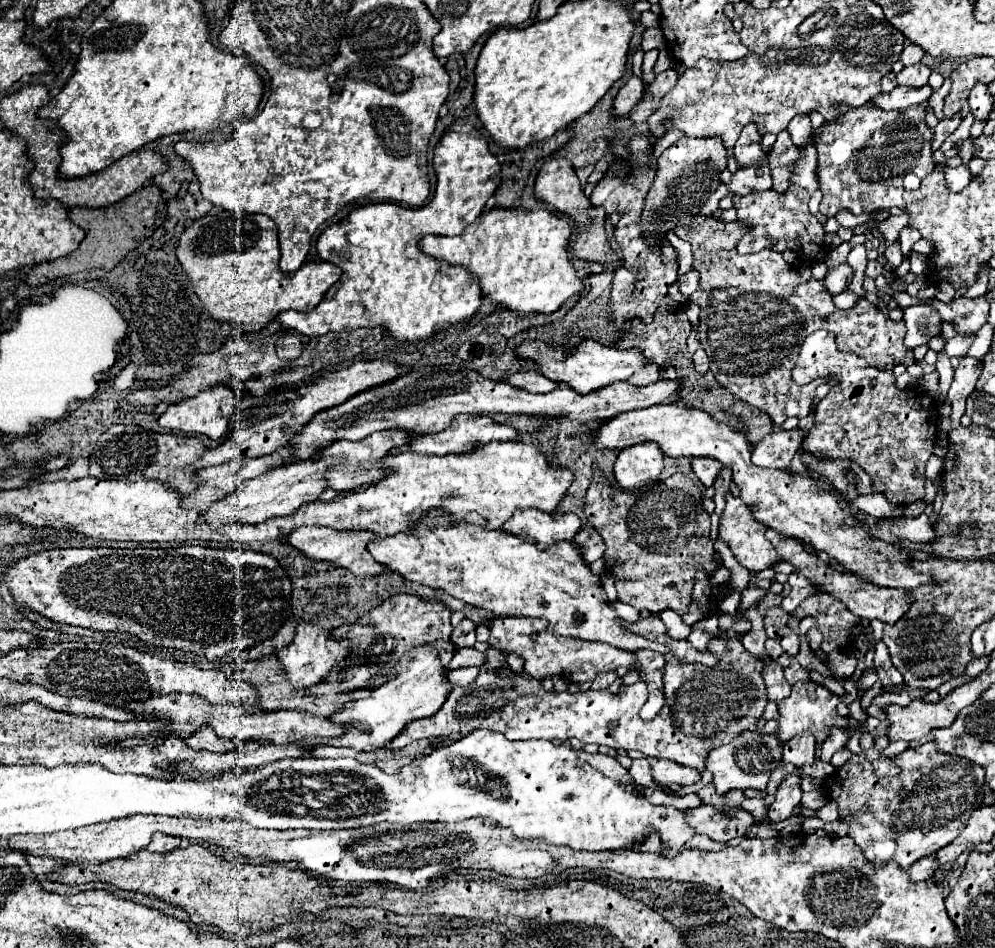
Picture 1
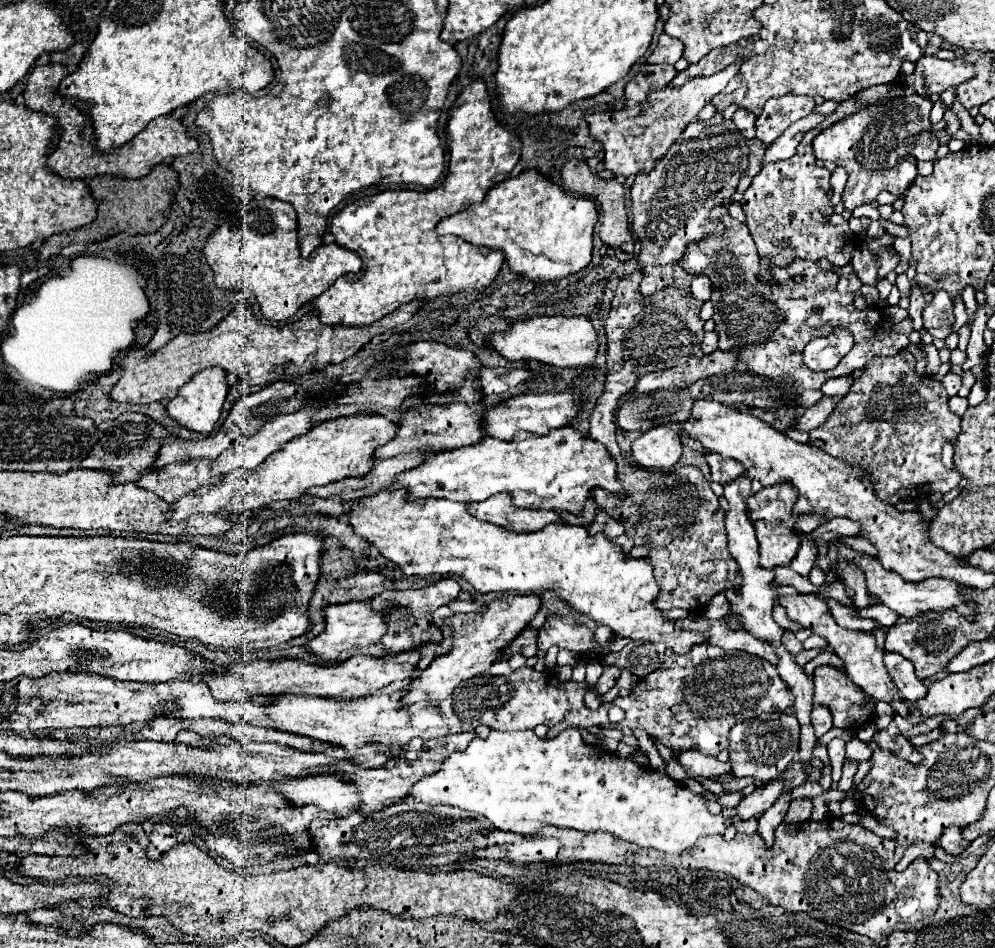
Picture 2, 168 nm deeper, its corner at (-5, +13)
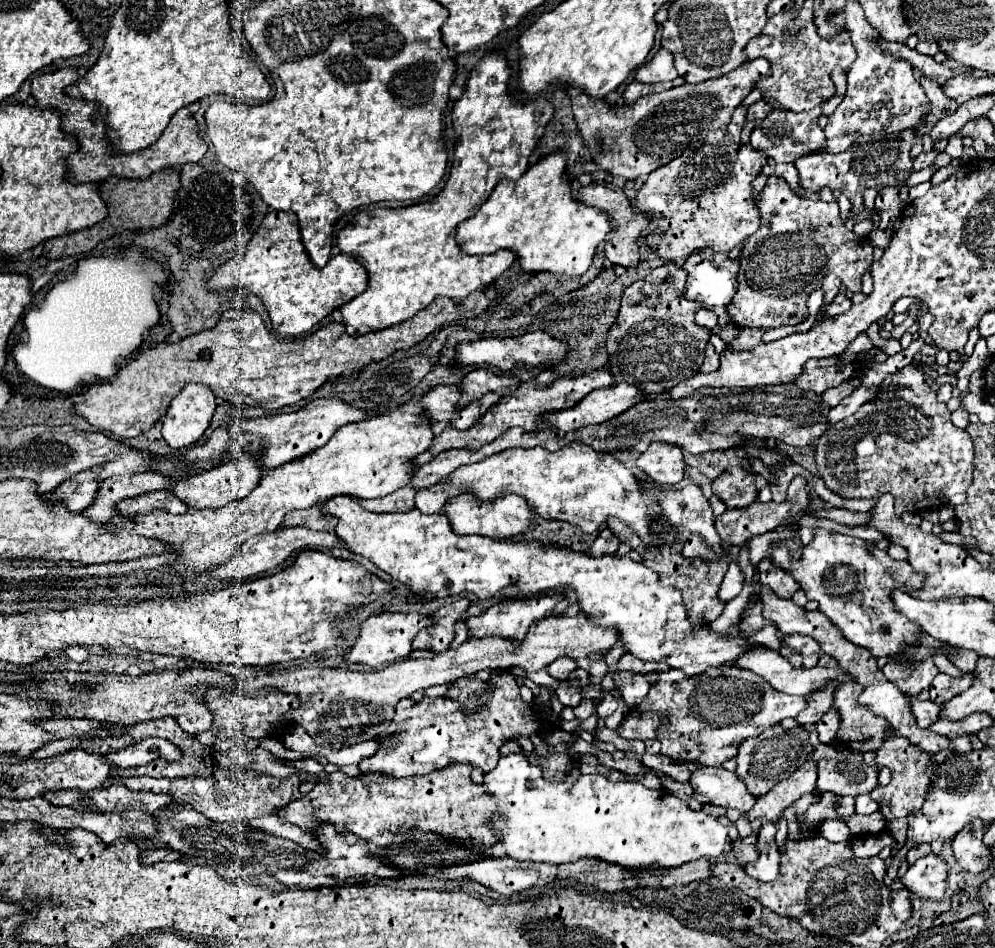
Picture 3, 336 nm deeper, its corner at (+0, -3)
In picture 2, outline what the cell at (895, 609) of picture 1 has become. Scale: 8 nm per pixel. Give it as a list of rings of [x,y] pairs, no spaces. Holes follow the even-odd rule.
[[[875,558],[869,560],[869,564],[863,568],[865,570],[865,580],[867,580],[867,588],[869,588],[869,594],[871,596],[877,596],[877,602],[879,604],[885,604],[887,608],[891,608],[893,612],[897,612],[899,616],[905,616],[905,618],[913,618],[921,612],[927,612],[927,610],[935,610],[935,612],[941,612],[941,610],[947,610],[947,608],[957,608],[965,618],[973,618],[973,606],[971,604],[965,604],[965,600],[961,598],[959,594],[959,584],[953,582],[953,580],[945,580],[945,578],[929,578],[929,580],[923,580],[923,582],[905,582],[901,576],[897,576],[895,572],[889,572],[885,570]]]

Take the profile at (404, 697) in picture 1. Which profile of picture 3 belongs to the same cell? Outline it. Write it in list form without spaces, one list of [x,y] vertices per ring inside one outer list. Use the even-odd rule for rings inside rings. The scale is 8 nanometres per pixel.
[[[550,594],[532,600],[502,600],[490,606],[484,614],[468,618],[466,628],[472,632],[474,638],[502,636],[522,640],[530,624],[548,616],[562,598],[562,594]]]

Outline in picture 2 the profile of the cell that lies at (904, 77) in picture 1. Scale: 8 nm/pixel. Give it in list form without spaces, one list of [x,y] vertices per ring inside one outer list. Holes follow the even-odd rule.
[[[923,56],[919,62],[915,62],[915,72],[909,78],[911,86],[921,96],[941,94],[949,86],[959,86],[961,82],[975,76],[975,70],[969,62],[963,60],[939,60],[933,56]]]

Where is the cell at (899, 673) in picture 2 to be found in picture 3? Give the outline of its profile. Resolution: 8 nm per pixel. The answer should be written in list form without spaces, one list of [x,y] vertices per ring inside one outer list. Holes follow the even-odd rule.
[[[910,698],[910,700],[912,700],[912,712],[916,714],[916,720],[918,720],[920,728],[928,728],[940,718],[942,706],[932,704],[930,700],[926,700],[926,702],[922,702],[918,698]]]

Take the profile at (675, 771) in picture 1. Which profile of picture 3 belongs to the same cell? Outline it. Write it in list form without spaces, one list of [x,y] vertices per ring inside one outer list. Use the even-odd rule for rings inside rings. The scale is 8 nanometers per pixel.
[[[702,766],[692,772],[690,786],[694,794],[702,794],[712,800],[712,804],[724,808],[738,808],[740,812],[750,812],[756,798],[748,792],[746,784],[734,774],[724,768],[708,768]]]

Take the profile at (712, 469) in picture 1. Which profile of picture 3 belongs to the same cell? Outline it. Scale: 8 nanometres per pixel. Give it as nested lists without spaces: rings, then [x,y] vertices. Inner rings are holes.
[[[732,466],[712,482],[712,492],[720,496],[728,508],[744,508],[758,498],[756,476],[744,472],[740,466]]]

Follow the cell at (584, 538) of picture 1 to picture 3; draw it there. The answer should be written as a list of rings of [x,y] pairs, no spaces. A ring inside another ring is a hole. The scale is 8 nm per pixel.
[[[602,528],[598,538],[594,540],[594,544],[590,548],[590,554],[592,556],[606,556],[606,554],[612,556],[612,554],[616,554],[618,544],[620,544],[620,540],[612,534],[612,530],[610,528]]]

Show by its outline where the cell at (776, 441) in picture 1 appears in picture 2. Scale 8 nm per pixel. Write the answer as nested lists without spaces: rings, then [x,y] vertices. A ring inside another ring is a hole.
[[[823,398],[823,400],[819,400],[811,408],[807,408],[803,416],[799,416],[795,420],[795,430],[799,430],[799,432],[811,432],[813,428],[821,426],[827,420],[827,416],[831,414],[831,410],[835,408],[837,402],[839,402],[839,398]]]

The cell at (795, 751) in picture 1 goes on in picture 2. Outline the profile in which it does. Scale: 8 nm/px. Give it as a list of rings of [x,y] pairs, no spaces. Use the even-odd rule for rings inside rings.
[[[817,706],[817,708],[813,708],[813,712],[811,712],[811,724],[813,724],[815,736],[817,736],[817,738],[823,736],[823,734],[833,726],[829,710],[827,710],[825,706]]]

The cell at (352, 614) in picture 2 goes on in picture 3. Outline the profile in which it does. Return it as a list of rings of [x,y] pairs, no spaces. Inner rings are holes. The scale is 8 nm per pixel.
[[[382,612],[376,616],[370,616],[362,624],[362,634],[354,648],[346,654],[346,660],[364,664],[370,668],[378,668],[382,664],[392,664],[398,658],[406,658],[412,652],[412,640],[414,636],[422,630],[432,626],[434,620],[432,616],[422,616],[422,614],[398,614],[398,612]]]

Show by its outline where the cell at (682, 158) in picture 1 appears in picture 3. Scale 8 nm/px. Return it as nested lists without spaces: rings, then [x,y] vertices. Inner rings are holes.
[[[712,132],[704,142],[686,148],[682,156],[654,170],[636,198],[636,208],[652,218],[654,234],[646,238],[648,246],[652,246],[652,250],[660,258],[674,262],[676,266],[682,266],[692,252],[704,248],[712,248],[714,252],[730,252],[736,244],[744,242],[760,226],[760,214],[756,212],[752,182],[766,166],[766,160],[768,156],[752,150],[750,144],[736,144],[732,136],[728,136],[728,132]]]

